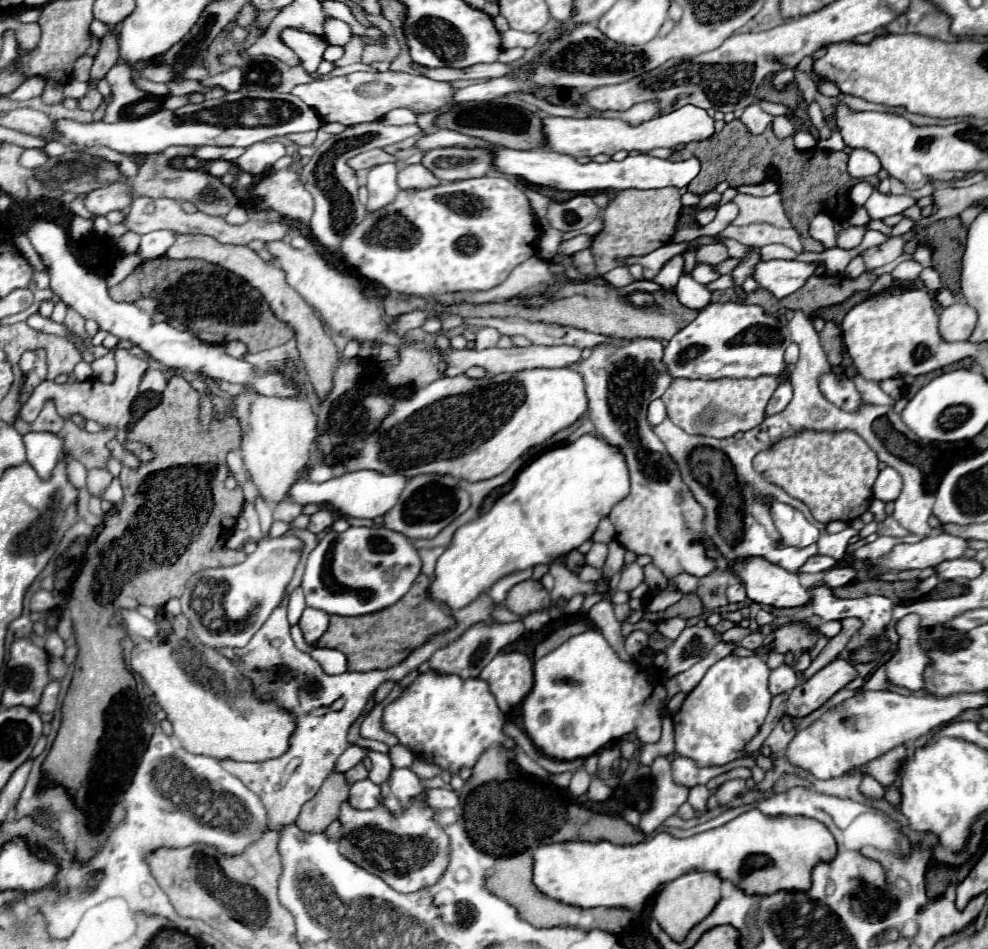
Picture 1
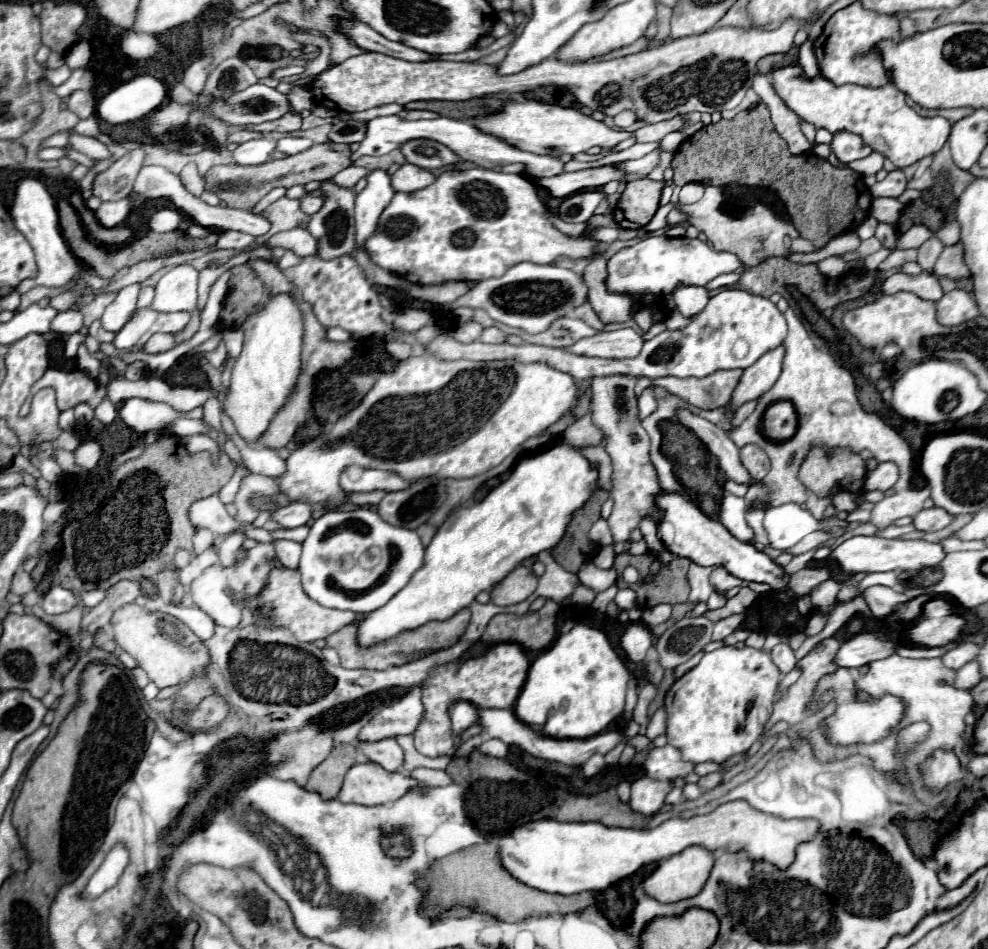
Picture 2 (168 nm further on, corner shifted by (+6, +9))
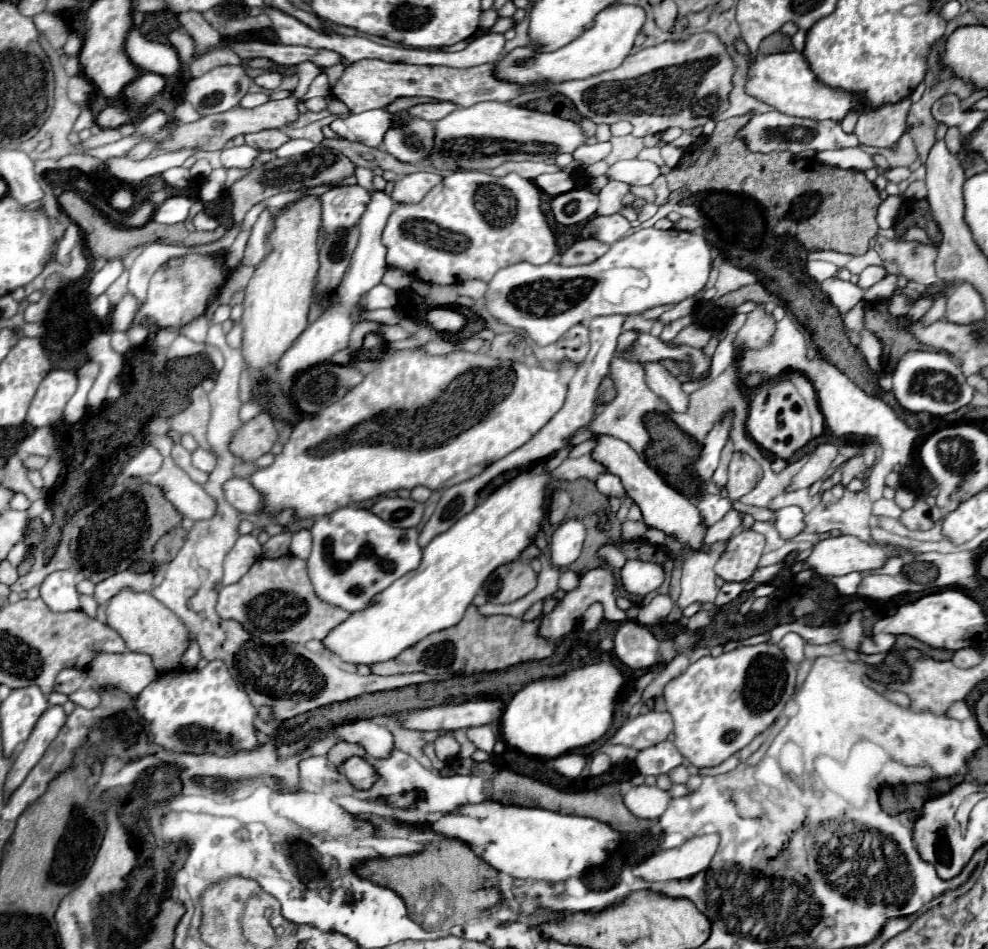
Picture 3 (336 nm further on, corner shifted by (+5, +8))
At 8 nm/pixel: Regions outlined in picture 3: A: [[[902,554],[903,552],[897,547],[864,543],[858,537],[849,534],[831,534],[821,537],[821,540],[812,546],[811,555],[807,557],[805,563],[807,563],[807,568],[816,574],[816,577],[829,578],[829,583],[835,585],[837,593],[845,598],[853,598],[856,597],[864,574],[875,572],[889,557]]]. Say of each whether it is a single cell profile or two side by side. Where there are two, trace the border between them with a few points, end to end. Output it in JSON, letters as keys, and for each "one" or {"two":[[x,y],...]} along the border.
{"A":{"two":[[863,574],[860,571],[852,570],[829,578]]}}

